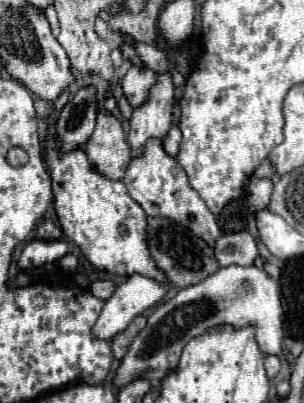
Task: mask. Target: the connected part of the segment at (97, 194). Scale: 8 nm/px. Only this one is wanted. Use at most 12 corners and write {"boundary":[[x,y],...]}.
{"boundary":[[45,139],[53,205],[87,261],[159,281],[147,215],[85,149]]}

